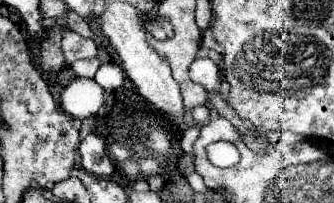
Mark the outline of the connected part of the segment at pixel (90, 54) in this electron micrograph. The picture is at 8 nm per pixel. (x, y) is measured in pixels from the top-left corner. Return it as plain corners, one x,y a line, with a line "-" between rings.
65,30
63,32
63,54
67,64
73,64
75,60
83,60
83,58
95,58
97,56
97,44
91,38
83,38
73,30

